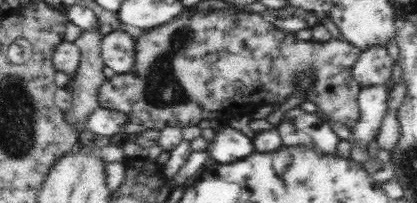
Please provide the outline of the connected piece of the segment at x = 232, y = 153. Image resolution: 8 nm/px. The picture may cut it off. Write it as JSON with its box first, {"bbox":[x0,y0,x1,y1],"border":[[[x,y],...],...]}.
{"bbox":[206,129,255,163],"border":[[[236,129],[220,130],[206,145],[208,163],[234,163],[255,152],[254,144]]]}

